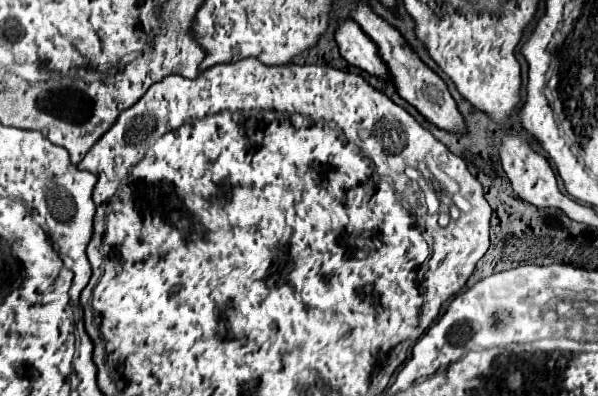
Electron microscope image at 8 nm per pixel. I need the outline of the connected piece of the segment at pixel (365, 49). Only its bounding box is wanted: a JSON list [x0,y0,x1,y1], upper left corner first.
[335,20,389,80]

